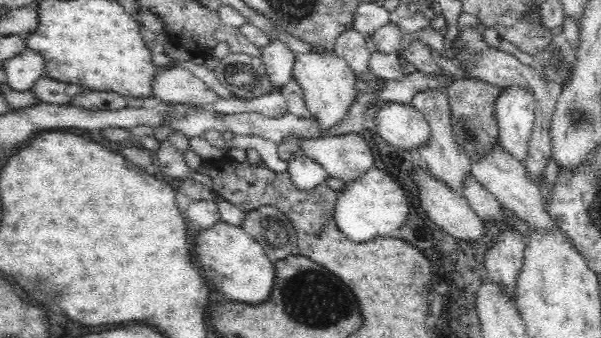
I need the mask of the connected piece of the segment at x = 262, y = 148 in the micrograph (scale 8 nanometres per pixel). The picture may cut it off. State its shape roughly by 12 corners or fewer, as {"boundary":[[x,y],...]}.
{"boundary":[[235,135],[226,146],[254,149],[273,173],[287,171],[271,139]]}

